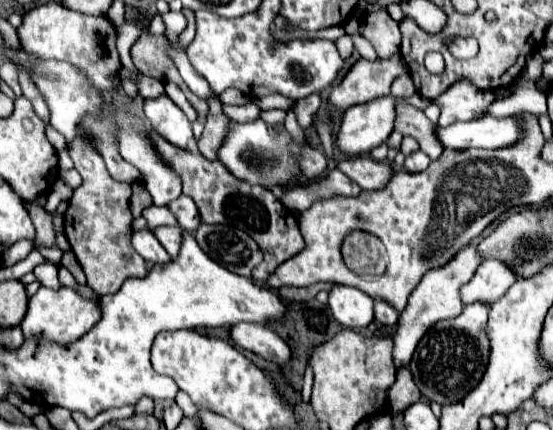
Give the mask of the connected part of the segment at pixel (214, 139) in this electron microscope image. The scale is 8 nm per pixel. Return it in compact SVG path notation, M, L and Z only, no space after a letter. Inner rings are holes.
M208 99L208 115L206 115L206 125L204 125L204 133L198 139L198 149L200 153L208 159L214 161L216 159L216 151L222 145L228 125L232 121L222 113L222 103L218 99Z

